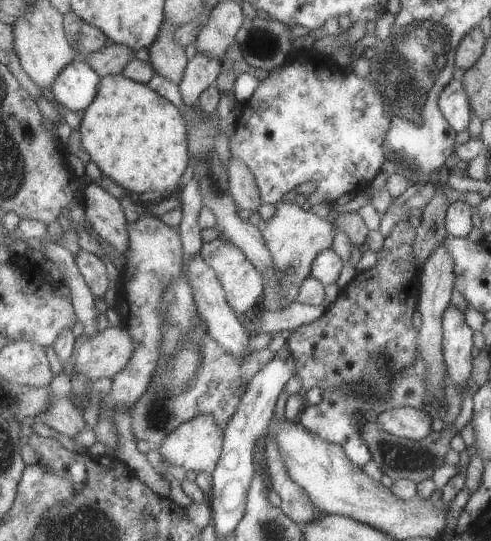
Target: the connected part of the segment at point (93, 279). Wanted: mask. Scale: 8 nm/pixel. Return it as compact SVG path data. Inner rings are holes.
M80 250L75 255L75 260L79 265L79 270L88 282L94 297L97 300L108 297L110 279L108 279L106 263L104 263L100 257L94 255L94 253L84 250Z

